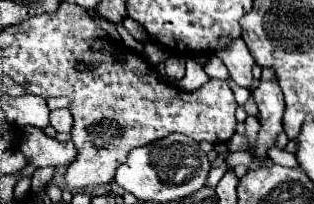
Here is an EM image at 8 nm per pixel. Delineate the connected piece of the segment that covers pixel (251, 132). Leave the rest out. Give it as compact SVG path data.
M253 116L247 117L245 125L246 125L245 135L249 137L249 146L250 150L252 150L256 144L257 133L259 131L260 125L258 120Z

